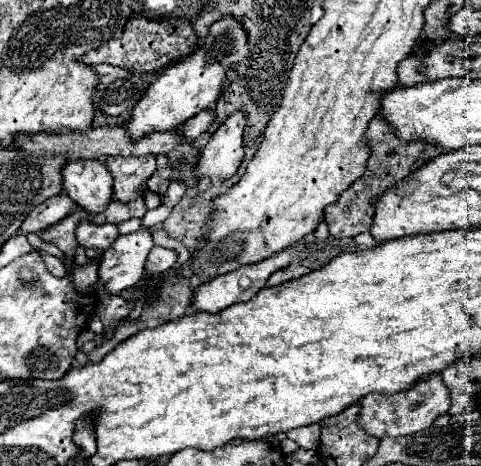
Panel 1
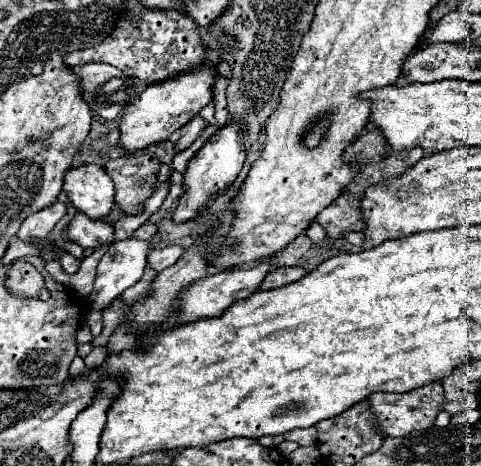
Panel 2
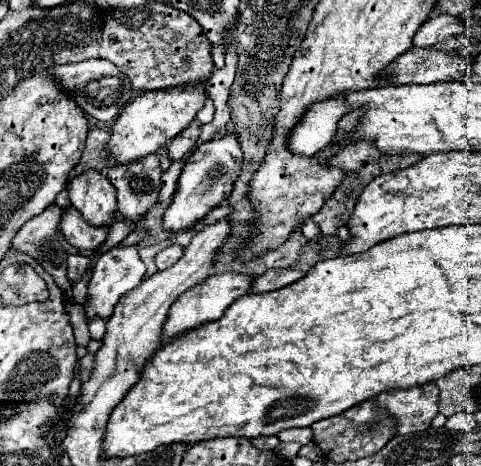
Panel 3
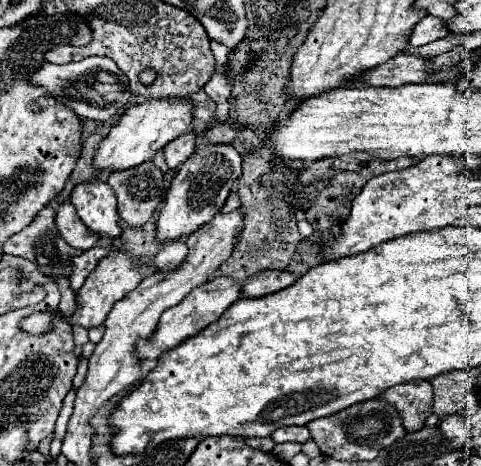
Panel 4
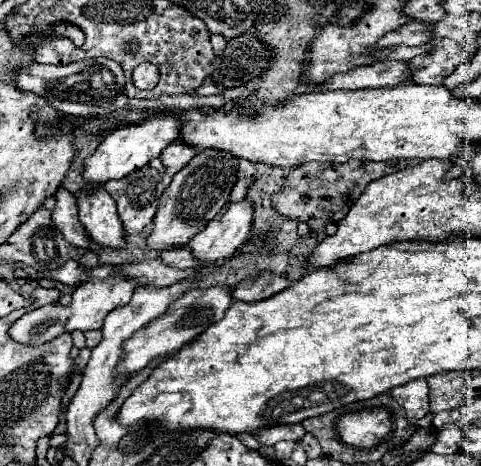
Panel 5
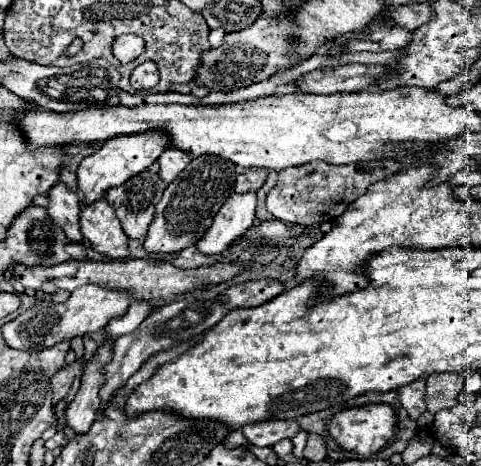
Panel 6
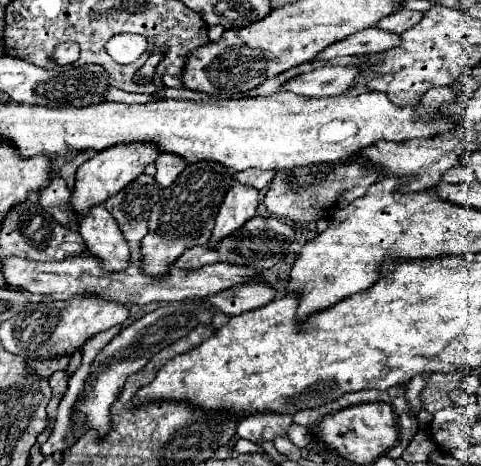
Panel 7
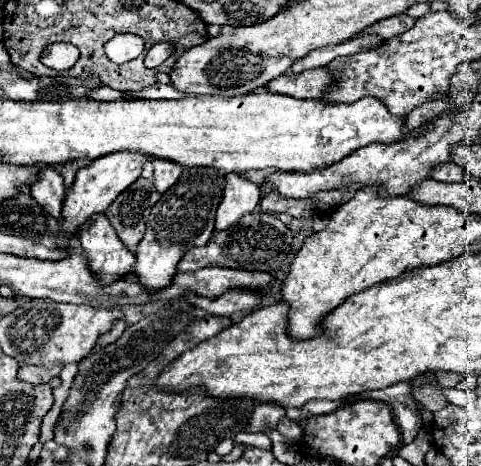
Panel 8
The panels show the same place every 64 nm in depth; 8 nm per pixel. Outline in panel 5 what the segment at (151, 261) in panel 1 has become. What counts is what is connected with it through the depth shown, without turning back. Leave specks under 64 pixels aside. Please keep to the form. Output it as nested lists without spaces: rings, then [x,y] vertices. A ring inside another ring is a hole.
[[[184,246],[184,248],[170,248],[168,252],[162,252],[160,258],[162,258],[164,264],[168,264],[172,268],[194,268],[196,264],[200,264],[192,256],[192,252],[190,252],[188,246]]]

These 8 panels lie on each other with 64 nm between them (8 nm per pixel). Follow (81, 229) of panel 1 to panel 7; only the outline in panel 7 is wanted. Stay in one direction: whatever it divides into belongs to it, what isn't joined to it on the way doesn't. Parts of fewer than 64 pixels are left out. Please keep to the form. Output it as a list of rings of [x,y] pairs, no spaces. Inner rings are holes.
[[[52,172],[52,178],[50,178],[50,184],[42,190],[38,190],[38,198],[40,198],[40,206],[52,216],[56,218],[62,226],[68,226],[74,228],[78,224],[78,218],[76,214],[72,212],[70,208],[70,190],[66,186],[66,182]]]

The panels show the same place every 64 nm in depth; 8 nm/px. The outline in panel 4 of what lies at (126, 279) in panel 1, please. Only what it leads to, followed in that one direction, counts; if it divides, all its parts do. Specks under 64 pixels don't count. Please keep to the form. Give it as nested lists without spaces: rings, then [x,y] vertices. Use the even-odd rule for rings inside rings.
[[[122,252],[108,254],[106,258],[100,260],[98,268],[86,278],[82,288],[76,292],[76,312],[72,316],[64,316],[64,320],[70,326],[82,326],[82,328],[104,324],[108,312],[112,310],[112,304],[116,304],[128,292],[132,292],[136,284],[140,284],[140,280],[142,280],[142,268],[128,254],[122,254]]]

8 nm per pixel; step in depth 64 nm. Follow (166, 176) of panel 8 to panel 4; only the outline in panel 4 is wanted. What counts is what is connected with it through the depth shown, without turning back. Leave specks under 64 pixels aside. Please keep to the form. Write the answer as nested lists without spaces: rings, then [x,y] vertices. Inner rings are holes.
[[[186,132],[184,136],[172,140],[170,144],[166,144],[164,148],[164,158],[166,158],[166,164],[170,170],[178,170],[194,152],[194,142],[196,142],[196,134],[192,132]]]

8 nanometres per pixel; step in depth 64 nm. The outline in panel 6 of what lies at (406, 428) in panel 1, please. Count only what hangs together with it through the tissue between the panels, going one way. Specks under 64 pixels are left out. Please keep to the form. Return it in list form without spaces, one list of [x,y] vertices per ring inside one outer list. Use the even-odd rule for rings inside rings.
[[[418,378],[418,380],[406,384],[404,388],[398,390],[400,392],[400,404],[408,410],[408,416],[412,420],[416,420],[426,410],[424,388],[426,388],[426,380],[424,378]]]

